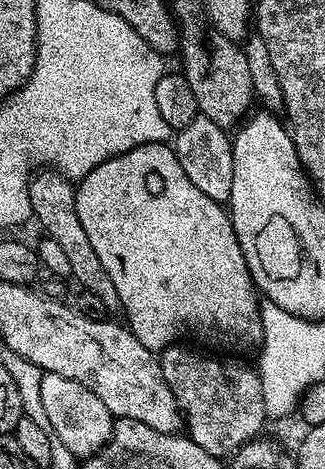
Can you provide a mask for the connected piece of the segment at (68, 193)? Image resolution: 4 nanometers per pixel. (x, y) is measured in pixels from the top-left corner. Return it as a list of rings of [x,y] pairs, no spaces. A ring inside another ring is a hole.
[[[40,170],[33,175],[28,185],[28,193],[35,223],[40,223],[44,227],[43,235],[54,238],[59,242],[62,251],[68,255],[72,271],[71,279],[77,280],[81,289],[98,294],[108,310],[119,309],[118,290],[114,290],[114,282],[110,282],[110,274],[106,274],[98,254],[94,254],[94,246],[90,246],[90,237],[86,235],[82,222],[78,222],[76,190],[73,181],[55,170]]]

